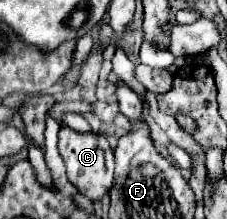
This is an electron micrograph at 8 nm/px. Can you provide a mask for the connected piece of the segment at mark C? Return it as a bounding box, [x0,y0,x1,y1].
[59,127,113,201]

